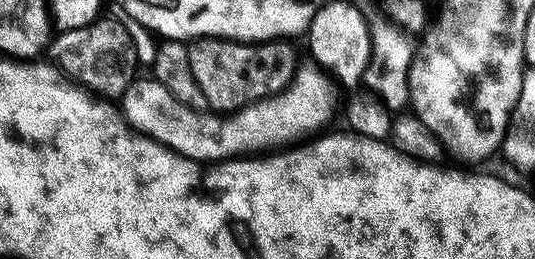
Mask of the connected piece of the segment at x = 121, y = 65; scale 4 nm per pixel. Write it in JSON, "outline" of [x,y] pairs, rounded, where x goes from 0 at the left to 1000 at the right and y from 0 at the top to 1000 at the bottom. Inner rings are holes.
{"outline":[[[200,62],[181,69],[161,108],[110,120],[99,143],[86,208],[121,305],[178,355],[194,386],[222,382],[234,340],[250,313],[258,286],[254,193],[247,178],[239,127],[232,116],[230,89],[215,85]]]}

